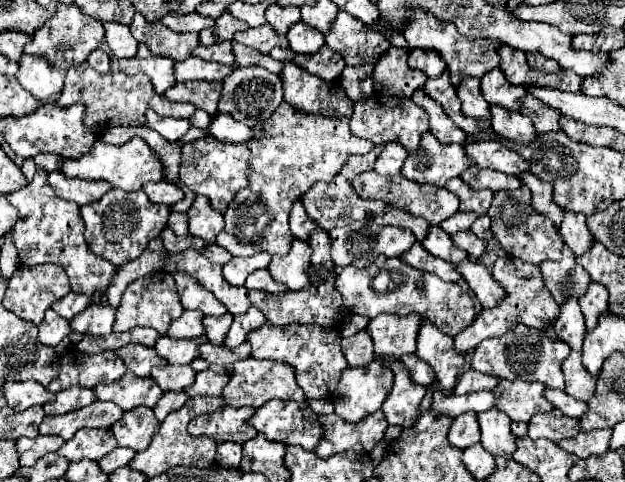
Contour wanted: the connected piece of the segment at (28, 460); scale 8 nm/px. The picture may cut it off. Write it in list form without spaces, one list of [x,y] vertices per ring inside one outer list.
[[[38,436],[34,440],[20,438],[16,442],[16,452],[20,456],[20,466],[34,466],[38,458],[42,458],[48,452],[56,452],[64,444],[62,438],[56,436]]]

